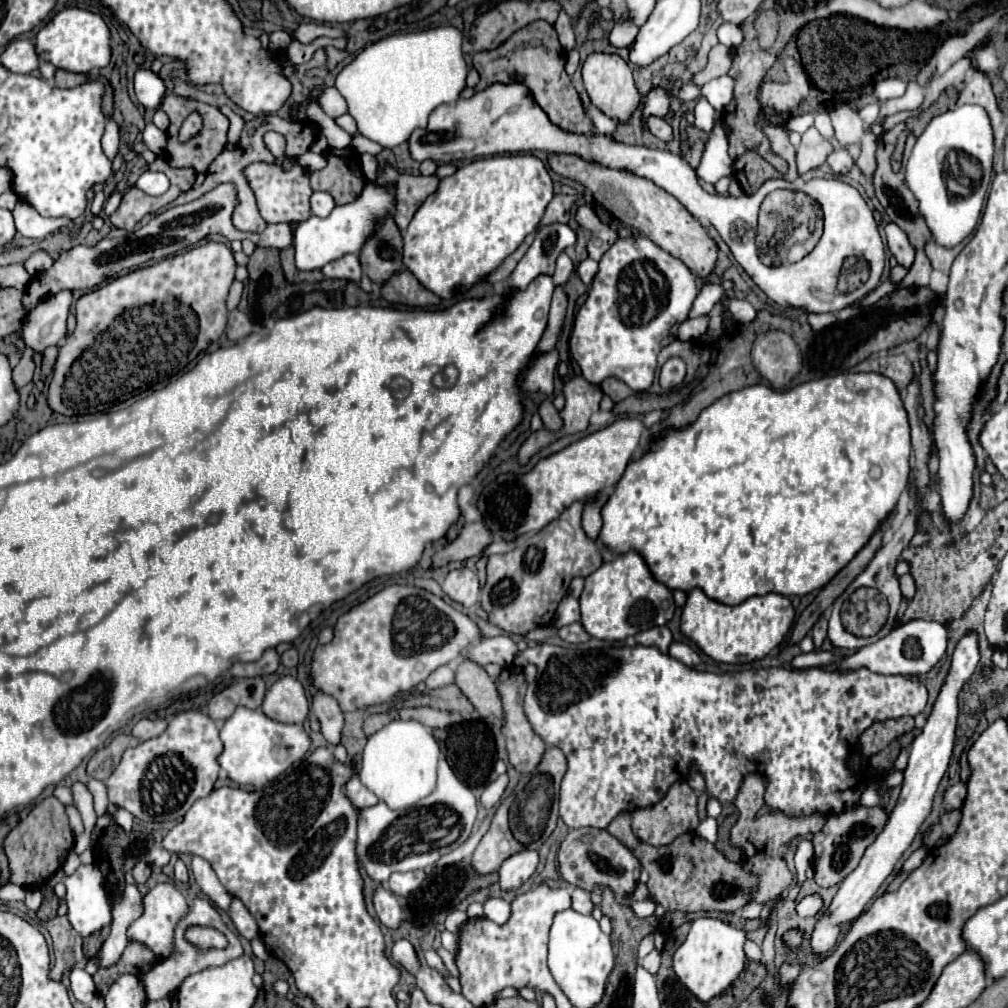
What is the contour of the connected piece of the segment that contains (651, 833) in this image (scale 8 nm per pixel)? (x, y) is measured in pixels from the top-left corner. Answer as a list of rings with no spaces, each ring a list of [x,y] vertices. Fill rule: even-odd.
[[[674,782],[668,794],[658,804],[648,806],[648,808],[638,808],[632,812],[632,830],[642,842],[650,846],[666,846],[676,836],[696,830],[696,826],[700,824],[698,814],[696,814],[696,802],[698,798],[694,790],[688,786],[688,782]]]

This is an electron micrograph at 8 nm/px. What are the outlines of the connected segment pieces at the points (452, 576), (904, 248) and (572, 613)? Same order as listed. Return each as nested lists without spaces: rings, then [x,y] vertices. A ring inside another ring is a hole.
[[[458,568],[458,570],[450,570],[450,574],[446,576],[442,590],[454,600],[460,602],[462,606],[472,606],[478,602],[478,594],[480,594],[480,586],[478,586],[478,578],[474,574],[474,570],[470,568]]]
[[[886,224],[886,236],[888,236],[890,252],[894,254],[898,264],[910,268],[914,264],[914,246],[910,246],[906,234],[896,224]]]
[[[564,596],[560,606],[558,606],[558,612],[556,612],[556,620],[554,620],[554,626],[562,628],[566,624],[572,624],[572,622],[578,622],[580,620],[580,606],[578,606],[578,600],[574,596]]]

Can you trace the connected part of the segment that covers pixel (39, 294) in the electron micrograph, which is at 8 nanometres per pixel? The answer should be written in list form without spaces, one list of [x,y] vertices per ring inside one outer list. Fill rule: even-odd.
[[[220,184],[212,192],[204,194],[202,198],[176,206],[170,210],[164,210],[162,214],[154,216],[146,226],[134,230],[132,234],[124,238],[102,238],[96,246],[74,246],[68,252],[60,254],[60,258],[54,262],[54,266],[38,276],[34,276],[28,284],[28,290],[24,292],[24,308],[32,310],[44,296],[50,296],[52,292],[60,290],[76,290],[76,288],[92,288],[98,286],[118,274],[124,274],[126,270],[134,270],[144,266],[146,262],[162,260],[166,256],[172,256],[184,248],[194,246],[208,234],[222,234],[228,240],[244,240],[250,238],[256,246],[268,246],[268,248],[278,248],[284,250],[292,244],[292,230],[288,224],[268,224],[264,232],[252,234],[252,232],[242,232],[232,226],[232,212],[236,206],[236,192],[234,186],[230,184]]]

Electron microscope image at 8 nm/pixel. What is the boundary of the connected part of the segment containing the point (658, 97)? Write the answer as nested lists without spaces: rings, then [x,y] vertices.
[[[662,86],[662,88],[652,88],[646,102],[644,102],[644,122],[650,114],[658,116],[658,118],[664,118],[668,114],[668,106],[670,106],[670,100],[668,100],[668,94],[670,94],[670,88],[668,86]]]

